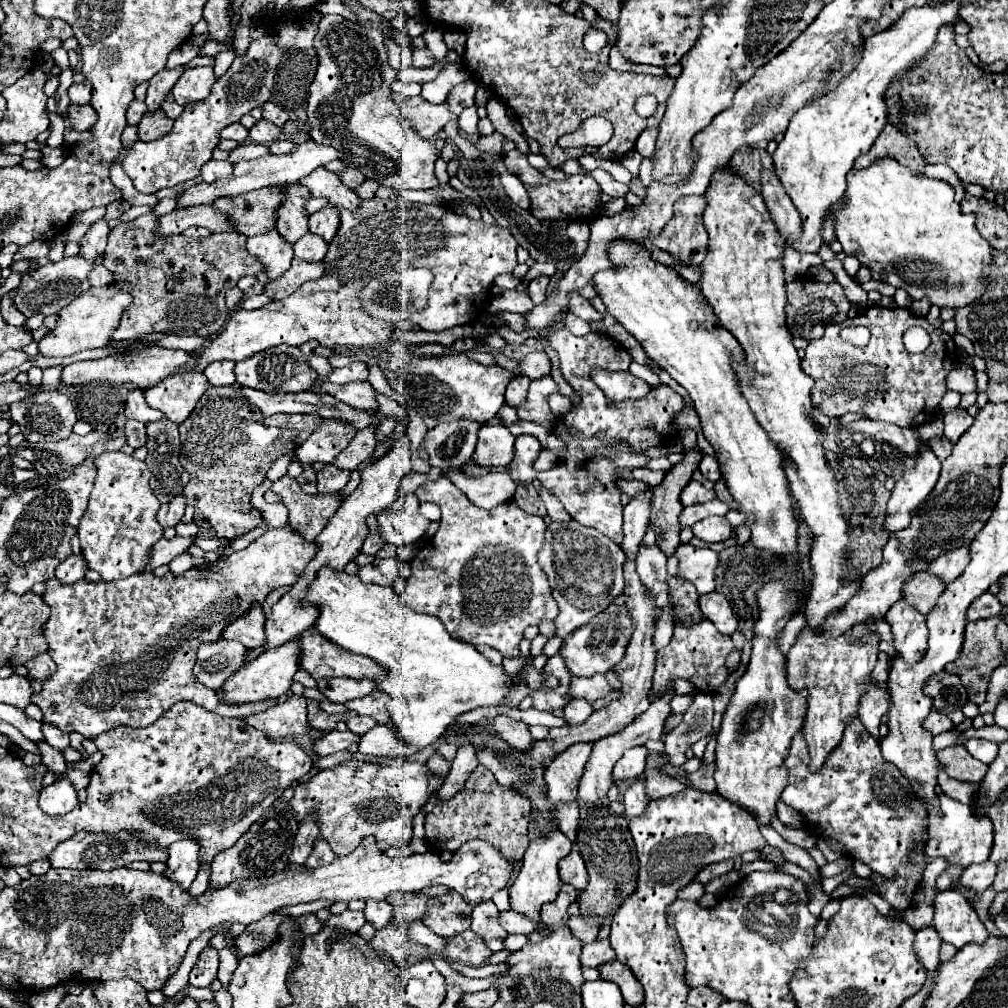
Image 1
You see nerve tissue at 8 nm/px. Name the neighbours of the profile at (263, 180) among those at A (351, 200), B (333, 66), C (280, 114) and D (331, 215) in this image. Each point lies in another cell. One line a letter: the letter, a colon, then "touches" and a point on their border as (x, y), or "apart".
A: touches (311, 172)
B: touches (327, 145)
C: apart
D: apart

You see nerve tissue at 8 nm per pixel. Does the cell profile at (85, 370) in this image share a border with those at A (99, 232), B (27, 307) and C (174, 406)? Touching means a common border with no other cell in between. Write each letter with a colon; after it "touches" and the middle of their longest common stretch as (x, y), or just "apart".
A: apart
B: apart
C: touches (159, 382)

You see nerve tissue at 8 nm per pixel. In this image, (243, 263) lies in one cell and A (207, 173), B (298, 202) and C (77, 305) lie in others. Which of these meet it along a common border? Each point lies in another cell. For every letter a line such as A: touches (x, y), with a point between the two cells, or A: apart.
A: apart
B: apart
C: touches (124, 309)

